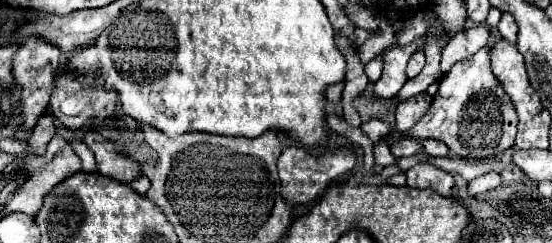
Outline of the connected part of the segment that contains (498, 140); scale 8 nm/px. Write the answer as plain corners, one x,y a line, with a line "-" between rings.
479,49
471,59
455,63
455,67
441,79
439,91
433,97
429,113
407,133
393,133
393,137
415,139
441,139
455,157
485,159
499,157
505,149
513,147
517,133
517,113
503,91
501,83
491,73
491,49

